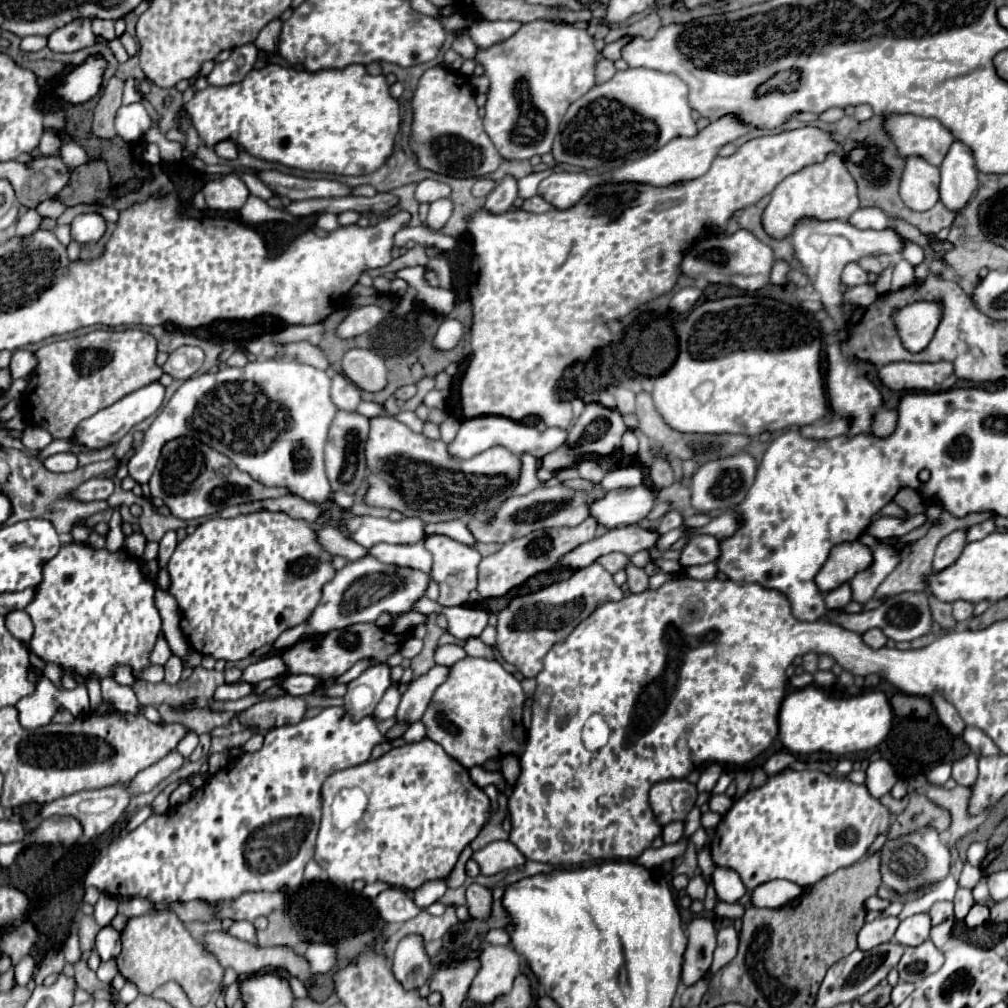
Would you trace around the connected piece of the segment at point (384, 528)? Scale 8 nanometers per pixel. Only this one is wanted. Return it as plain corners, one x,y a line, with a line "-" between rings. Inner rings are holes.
329,507
327,509
331,523
343,521
351,533
351,537
363,545
373,547
377,543
395,543
395,545
415,545
425,539
425,523
419,517
411,519
377,519
377,517
351,517
351,513
341,513
341,509

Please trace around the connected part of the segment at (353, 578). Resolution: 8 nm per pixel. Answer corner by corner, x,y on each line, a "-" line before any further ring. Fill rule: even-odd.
367,555
361,561
347,563
343,569
337,571
333,581
323,585
323,595
319,605
307,619
309,631
319,637
333,629
345,629
351,623
373,623
383,611
391,615
411,611
413,603
425,595
429,575
413,569
401,569
395,565
385,565
375,557

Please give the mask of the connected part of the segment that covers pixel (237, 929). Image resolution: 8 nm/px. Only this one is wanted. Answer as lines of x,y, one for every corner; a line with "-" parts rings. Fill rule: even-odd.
235,921
235,923
227,929
227,933
233,935
233,937
237,937
237,939
243,939
243,941
253,941
253,943
257,943
257,939
255,939
255,927
253,927
253,923
249,923
249,921

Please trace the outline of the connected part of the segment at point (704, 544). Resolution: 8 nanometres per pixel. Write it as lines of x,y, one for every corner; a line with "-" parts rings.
697,535
689,539
689,545
685,545
685,549
681,551
679,563
683,567
709,563
717,559
717,553
719,553
719,541
713,535

